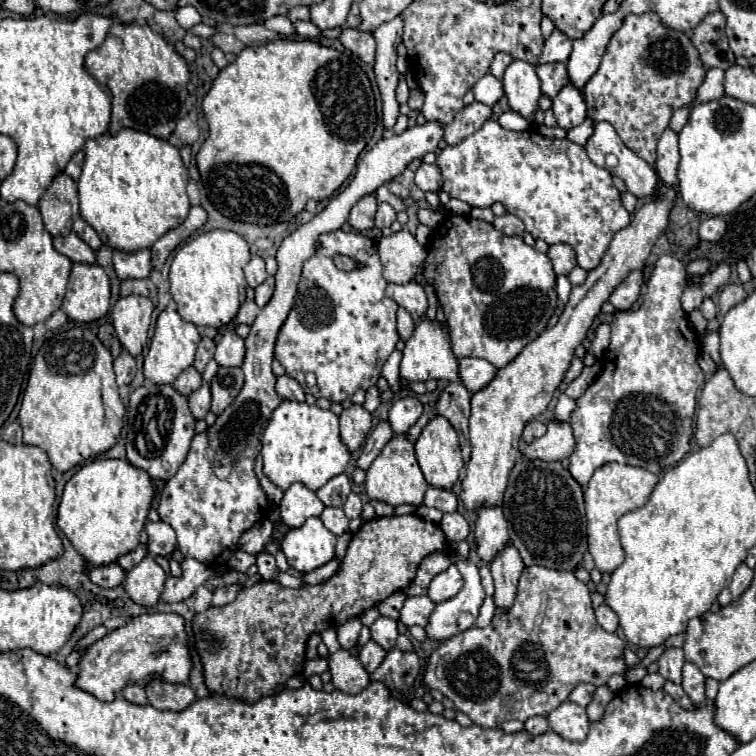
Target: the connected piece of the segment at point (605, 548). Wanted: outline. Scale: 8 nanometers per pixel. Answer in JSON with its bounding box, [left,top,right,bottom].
[584,463,658,573]

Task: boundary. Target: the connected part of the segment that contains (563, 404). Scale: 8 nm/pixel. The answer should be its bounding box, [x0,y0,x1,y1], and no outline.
[554,393,576,423]

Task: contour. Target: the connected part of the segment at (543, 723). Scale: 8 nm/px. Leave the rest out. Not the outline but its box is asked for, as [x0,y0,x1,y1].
[524,717,548,735]

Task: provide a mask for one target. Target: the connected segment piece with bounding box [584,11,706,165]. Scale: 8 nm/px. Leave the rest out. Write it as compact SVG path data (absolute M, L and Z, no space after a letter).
M654 11L642 15L626 15L620 29L612 35L598 71L584 87L588 117L592 117L594 121L608 121L628 149L632 149L646 163L654 165L656 143L660 135L666 131L672 113L680 107L688 107L694 103L696 89L702 85L704 77L706 77L706 69L700 61L700 55L696 53L696 47L692 45L686 33L666 27Z

